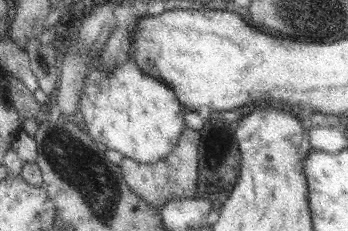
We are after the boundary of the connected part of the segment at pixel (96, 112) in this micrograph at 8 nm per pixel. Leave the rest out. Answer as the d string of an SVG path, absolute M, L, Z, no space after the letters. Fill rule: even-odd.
M100 53L90 57L89 75L81 88L77 105L87 133L95 143L103 143L107 149L113 149L117 153L121 153L123 157L128 157L137 163L155 163L163 159L176 146L183 128L186 127L183 122L185 107L175 99L173 90L143 73L132 59L128 59L121 65L106 67L100 63L99 57Z

